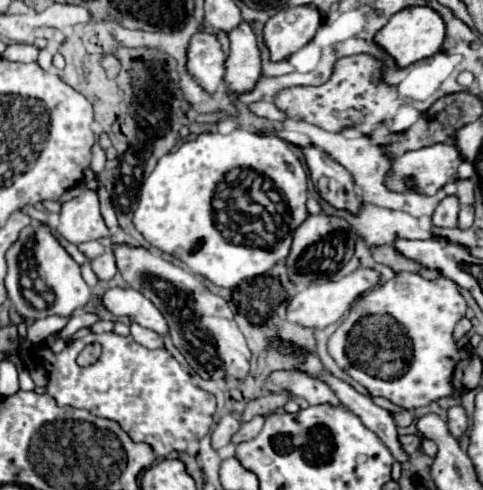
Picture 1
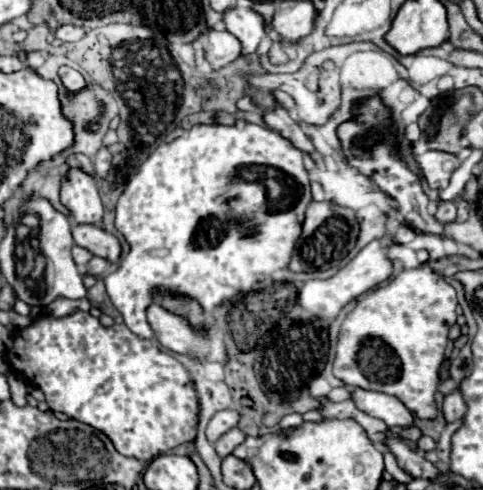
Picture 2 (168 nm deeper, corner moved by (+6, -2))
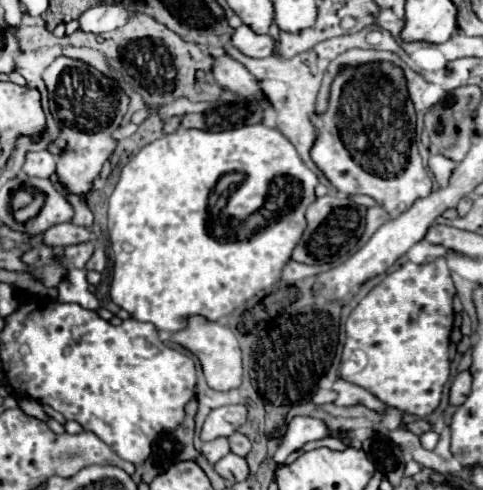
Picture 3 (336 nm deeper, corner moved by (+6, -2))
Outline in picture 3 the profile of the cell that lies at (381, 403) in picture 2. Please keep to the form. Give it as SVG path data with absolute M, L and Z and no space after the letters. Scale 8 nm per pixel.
M337 380L333 384L333 390L339 394L339 398L335 400L337 406L355 406L355 404L363 404L367 406L369 410L377 412L377 414L385 414L389 410L389 406L385 406L385 402L381 402L375 394L369 394L369 390L357 386L357 384L351 384L347 380Z

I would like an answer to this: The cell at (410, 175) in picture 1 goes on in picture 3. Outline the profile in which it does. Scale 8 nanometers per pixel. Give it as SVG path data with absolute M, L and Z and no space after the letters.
M437 154L437 156L429 156L427 166L429 166L429 170L433 172L435 180L439 182L439 186L447 186L449 176L451 176L451 172L453 172L453 168L455 168L457 164L455 164L453 160L449 160L449 158Z

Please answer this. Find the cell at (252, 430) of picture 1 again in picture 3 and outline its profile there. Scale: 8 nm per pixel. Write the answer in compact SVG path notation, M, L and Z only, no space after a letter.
M217 438L217 440L211 440L211 442L205 442L203 444L203 456L215 464L217 460L221 460L225 454L229 454L229 440L227 438Z

